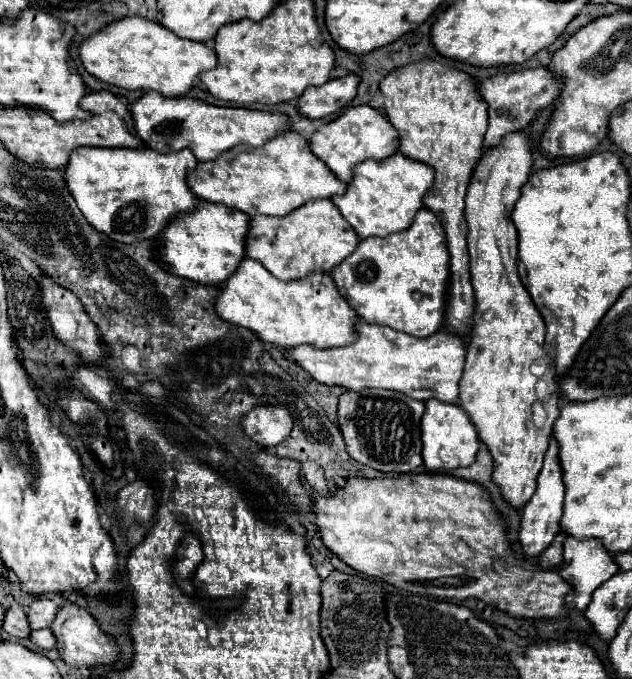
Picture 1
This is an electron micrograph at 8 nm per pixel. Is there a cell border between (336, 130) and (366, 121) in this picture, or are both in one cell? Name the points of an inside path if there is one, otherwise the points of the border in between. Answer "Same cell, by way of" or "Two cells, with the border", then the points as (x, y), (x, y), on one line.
Same cell, by way of (351, 117)

